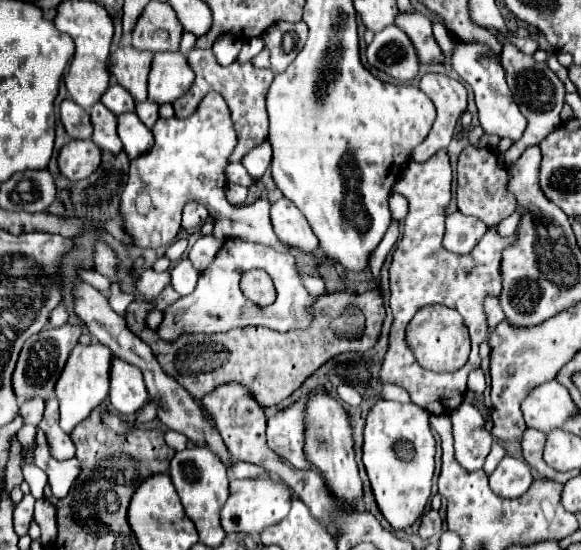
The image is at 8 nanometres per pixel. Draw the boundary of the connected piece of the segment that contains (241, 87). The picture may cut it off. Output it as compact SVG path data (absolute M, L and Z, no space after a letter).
M207 48L207 50L191 50L187 54L187 60L189 60L189 66L193 68L195 72L195 84L191 86L189 94L181 96L177 102L173 102L173 108L175 108L175 116L177 118L187 118L191 116L195 110L197 110L197 104L203 100L203 96L207 92L217 92L225 98L227 106L231 108L231 120L235 124L235 130L237 130L237 136L239 136L239 144L237 144L237 150L233 152L233 158L231 162L241 162L243 156L259 146L265 138L267 138L267 132L269 132L269 122L267 122L267 110L265 110L265 94L273 82L273 72L271 70L261 70L261 68L255 68L251 66L249 62L245 64L237 64L237 76L233 76L233 64L231 66L221 66L213 52Z

